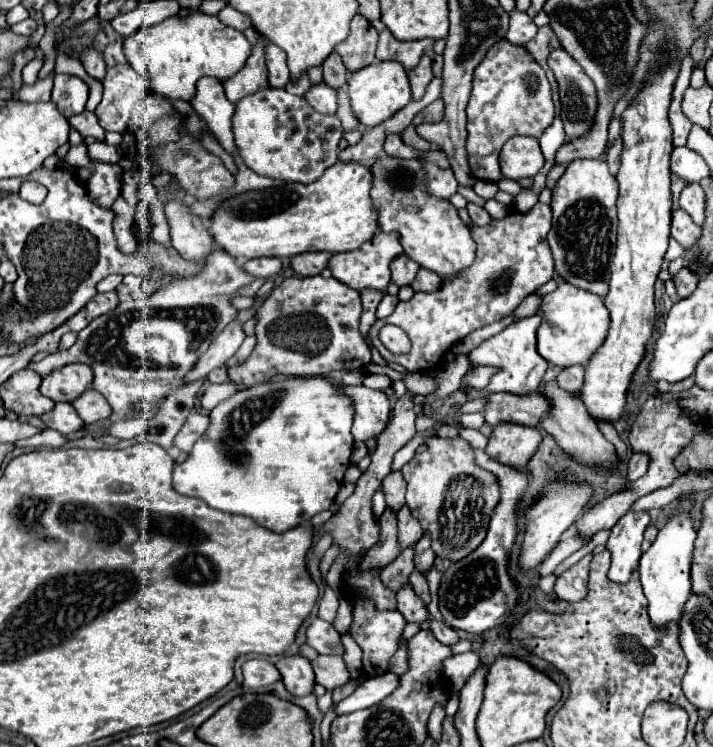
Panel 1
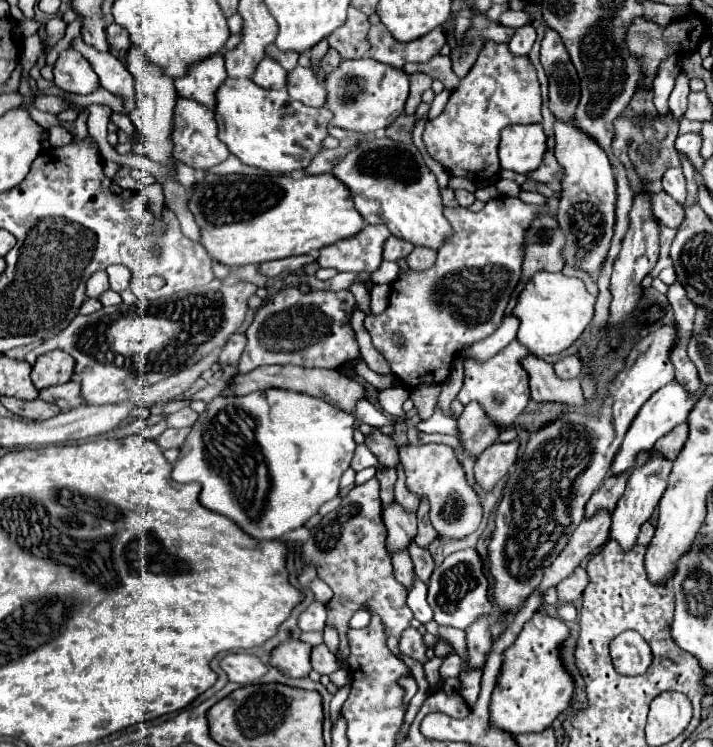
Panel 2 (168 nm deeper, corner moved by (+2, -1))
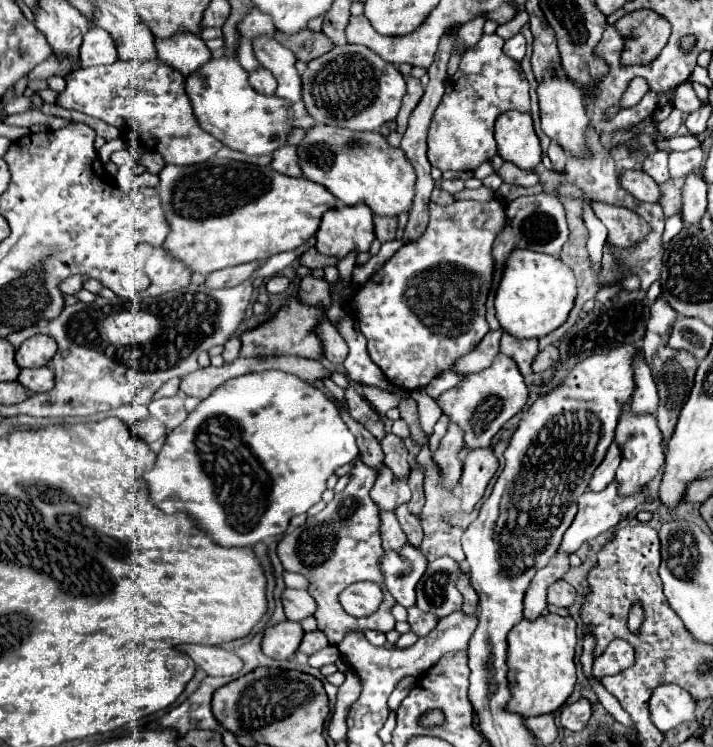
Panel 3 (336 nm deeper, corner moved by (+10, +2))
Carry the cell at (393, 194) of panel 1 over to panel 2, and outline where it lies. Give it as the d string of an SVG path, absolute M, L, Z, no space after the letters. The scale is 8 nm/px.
M371 137L351 149L331 173L351 189L355 209L369 225L387 225L395 237L433 251L439 251L453 235L453 227L443 215L445 207L437 177L415 145L397 143L389 137Z

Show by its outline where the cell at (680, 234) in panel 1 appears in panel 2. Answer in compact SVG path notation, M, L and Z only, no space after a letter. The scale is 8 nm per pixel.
M665 193L653 195L653 213L665 227L679 229L681 223L685 221L683 207L679 203L673 203L673 199L669 199L669 195Z

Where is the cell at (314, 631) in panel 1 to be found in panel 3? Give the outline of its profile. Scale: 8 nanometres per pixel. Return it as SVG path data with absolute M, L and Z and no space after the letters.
M285 588L281 602L285 608L285 616L293 622L301 622L303 618L307 618L315 612L315 600L307 590Z

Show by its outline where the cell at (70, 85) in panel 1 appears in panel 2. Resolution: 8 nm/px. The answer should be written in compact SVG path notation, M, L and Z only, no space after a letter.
M75 49L61 51L53 67L53 75L55 75L53 83L67 93L87 95L99 87L99 77Z

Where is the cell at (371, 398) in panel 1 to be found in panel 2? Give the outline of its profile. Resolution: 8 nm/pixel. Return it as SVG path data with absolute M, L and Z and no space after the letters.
M273 365L273 367L259 367L257 371L251 371L247 375L237 375L233 379L233 395L247 395L249 391L261 391L261 389L289 389L289 391L297 391L297 393L305 393L317 399L325 399L325 403L339 407L345 413L355 415L357 409L357 399L367 399L367 391L365 387L355 381L349 379L345 375L341 375L339 371L331 371L331 369L301 369L301 367L293 367L293 365Z

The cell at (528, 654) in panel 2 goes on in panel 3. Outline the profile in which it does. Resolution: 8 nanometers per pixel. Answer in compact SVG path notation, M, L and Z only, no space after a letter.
M547 614L533 622L521 620L509 632L509 684L513 692L509 710L525 718L559 710L571 696L577 682L573 662L575 646L577 624L573 618Z

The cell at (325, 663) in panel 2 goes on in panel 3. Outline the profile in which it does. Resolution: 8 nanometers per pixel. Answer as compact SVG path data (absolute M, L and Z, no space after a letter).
M315 630L315 632L307 632L305 636L303 636L303 642L301 642L301 650L305 652L305 654L313 654L313 652L317 652L319 648L325 648L329 642L327 642L327 636L321 632L321 630Z

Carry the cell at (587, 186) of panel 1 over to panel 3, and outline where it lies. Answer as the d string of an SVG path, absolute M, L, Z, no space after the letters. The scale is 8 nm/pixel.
M559 68L559 72L549 72L543 76L543 80L537 86L537 98L539 98L543 132L551 140L557 140L557 144L561 144L567 152L571 152L579 158L587 158L589 154L585 150L585 130L589 124L589 118L585 112L585 98L583 98L581 86L577 82L569 80L569 76L563 72L563 68Z

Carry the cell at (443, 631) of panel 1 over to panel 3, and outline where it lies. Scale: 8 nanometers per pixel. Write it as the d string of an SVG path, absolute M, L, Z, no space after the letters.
M407 542L403 544L401 552L389 550L381 556L381 572L385 578L385 586L393 594L393 598L405 608L415 604L415 586L421 580L425 568L427 556Z

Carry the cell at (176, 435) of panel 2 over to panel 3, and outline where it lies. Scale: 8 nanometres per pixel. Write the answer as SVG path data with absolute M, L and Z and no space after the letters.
M153 416L135 422L135 424L131 426L131 432L133 432L133 436L137 436L139 440L143 440L143 442L147 442L147 444L151 444L151 442L167 436L167 430L163 428L163 424L161 424L157 418L153 418Z

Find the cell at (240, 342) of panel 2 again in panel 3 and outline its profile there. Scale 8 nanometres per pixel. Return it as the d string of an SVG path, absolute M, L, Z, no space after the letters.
M231 336L229 342L225 342L225 350L223 350L223 358L225 362L235 360L239 356L239 348L241 348L241 340L237 336Z

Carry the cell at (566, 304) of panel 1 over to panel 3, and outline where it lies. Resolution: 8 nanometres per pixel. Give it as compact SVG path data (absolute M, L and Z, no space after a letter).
M515 248L505 260L503 276L495 292L497 320L503 330L517 338L541 338L559 328L575 304L577 288L569 266L549 254Z

